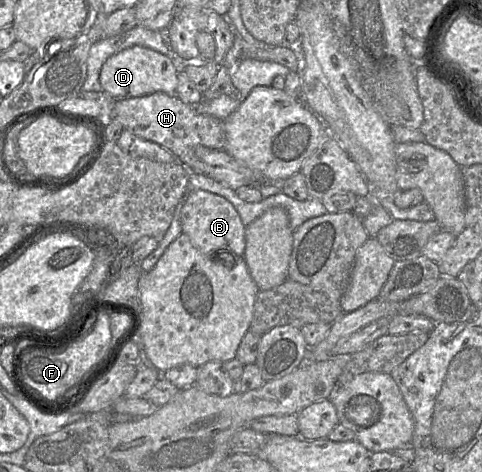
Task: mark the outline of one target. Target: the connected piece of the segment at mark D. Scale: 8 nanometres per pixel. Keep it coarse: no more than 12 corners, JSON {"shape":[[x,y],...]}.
{"shape":[[142,46],[110,56],[99,81],[114,99],[176,95],[167,56]]}

